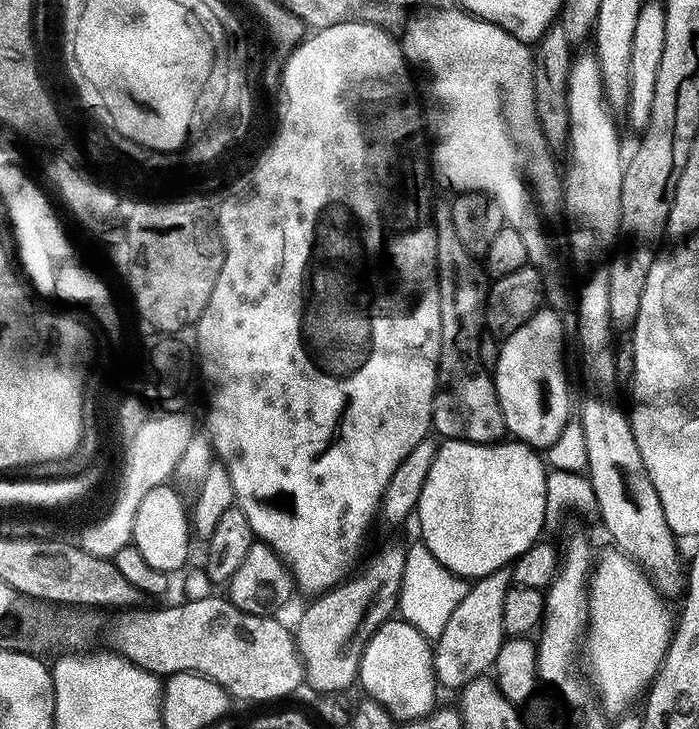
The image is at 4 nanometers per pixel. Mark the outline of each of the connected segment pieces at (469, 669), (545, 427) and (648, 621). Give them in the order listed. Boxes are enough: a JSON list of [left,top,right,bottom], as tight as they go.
[[432,568,511,690],[494,306,573,450],[588,545,674,708]]

